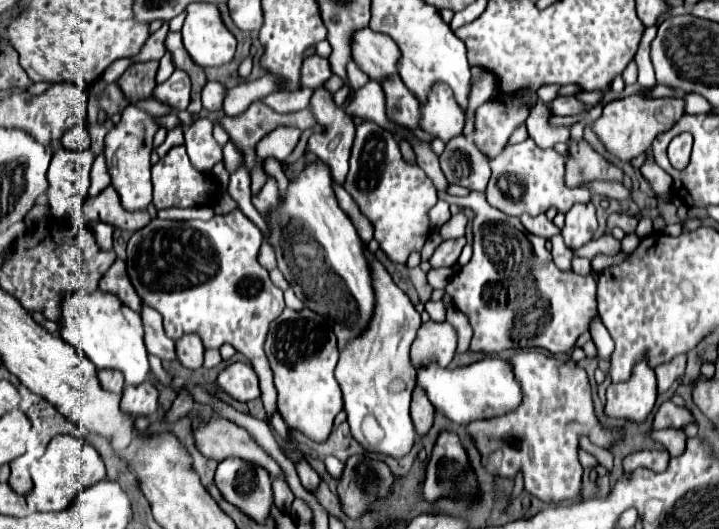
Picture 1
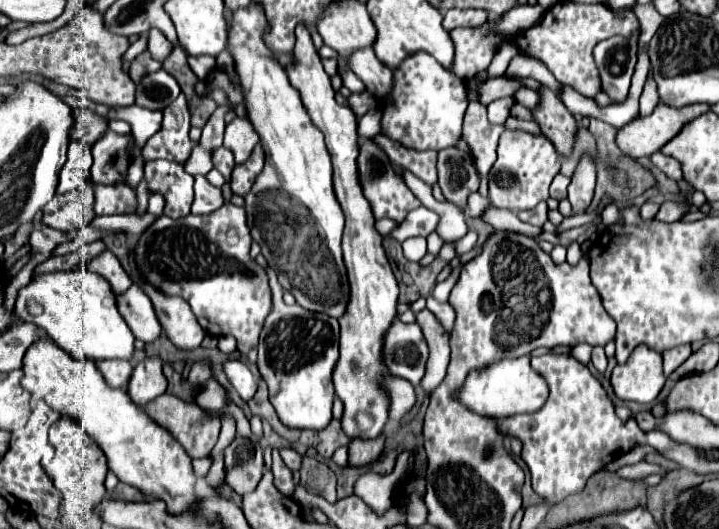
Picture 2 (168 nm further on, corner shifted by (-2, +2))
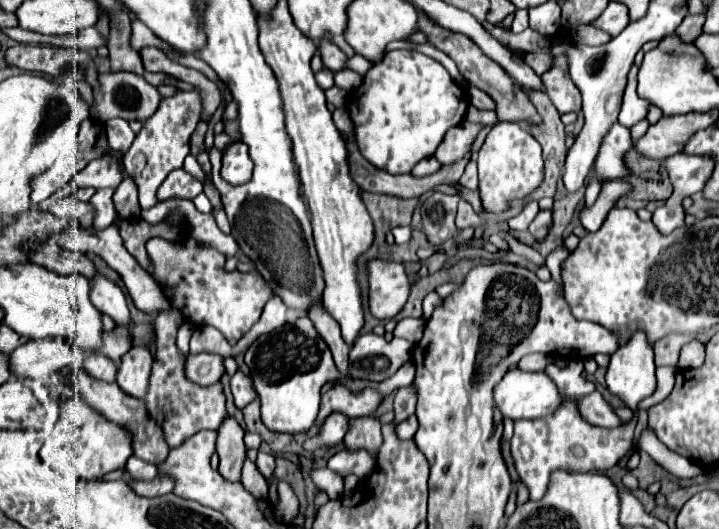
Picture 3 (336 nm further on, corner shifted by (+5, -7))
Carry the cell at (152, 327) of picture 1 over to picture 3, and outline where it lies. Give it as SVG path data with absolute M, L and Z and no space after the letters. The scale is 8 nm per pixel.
M96 276L92 280L90 300L102 314L108 314L118 326L134 324L124 292L114 282L110 282L106 276Z

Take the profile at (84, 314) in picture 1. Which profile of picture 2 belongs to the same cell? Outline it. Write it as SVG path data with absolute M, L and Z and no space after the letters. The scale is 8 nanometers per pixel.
M85 267L33 277L17 293L15 313L21 321L43 327L55 345L77 359L129 359L133 355L135 337L117 311L109 283Z

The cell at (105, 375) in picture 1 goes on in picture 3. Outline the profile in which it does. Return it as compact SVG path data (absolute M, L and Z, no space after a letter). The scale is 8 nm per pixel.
M90 354L90 356L84 356L84 362L82 362L84 370L100 380L100 382L116 382L116 374L118 374L118 366L104 354Z

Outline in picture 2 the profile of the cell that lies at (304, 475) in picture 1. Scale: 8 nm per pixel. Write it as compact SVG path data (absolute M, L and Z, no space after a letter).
M281 447L281 449L279 449L279 455L281 455L283 463L285 463L291 471L297 471L297 469L299 469L299 465L301 465L301 455L299 455L297 451Z

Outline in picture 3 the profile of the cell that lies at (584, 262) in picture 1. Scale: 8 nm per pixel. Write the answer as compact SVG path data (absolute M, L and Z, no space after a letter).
M498 122L486 136L478 154L478 174L480 174L480 196L488 212L504 214L510 204L520 204L530 198L530 194L544 182L544 160L542 148L536 138L522 128L522 124Z

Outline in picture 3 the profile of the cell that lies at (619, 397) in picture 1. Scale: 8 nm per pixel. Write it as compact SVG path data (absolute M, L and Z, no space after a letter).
M636 332L626 346L618 348L610 356L610 366L606 372L606 386L626 408L636 410L638 402L644 400L646 396L650 396L656 388L656 374L654 372L656 372L656 366L654 366L652 346L646 342L646 336L642 332Z

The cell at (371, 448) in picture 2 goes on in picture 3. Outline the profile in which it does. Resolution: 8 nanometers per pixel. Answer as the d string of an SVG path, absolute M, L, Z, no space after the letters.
M374 416L366 418L352 418L350 430L344 436L346 450L366 450L368 454L376 456L378 448L382 446L382 424Z

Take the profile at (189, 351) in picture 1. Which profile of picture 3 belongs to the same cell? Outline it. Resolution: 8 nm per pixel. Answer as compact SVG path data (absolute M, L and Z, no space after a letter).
M116 216L116 220L114 220L114 224L110 224L108 228L104 228L104 230L92 230L92 228L74 228L74 230L70 230L70 232L64 232L64 234L58 234L56 236L56 242L58 242L58 246L62 246L62 248L68 248L68 250L72 250L72 252L82 252L82 254L88 254L88 252L94 252L94 254L98 254L98 256L102 256L104 260L106 260L106 264L112 268L112 270L116 270L120 276L122 276L122 280L124 280L124 284L126 284L126 290L128 290L128 294L130 294L130 298L132 298L132 302L134 302L134 306L138 308L138 310L142 310L142 312L146 312L146 314L160 314L160 312L168 312L170 308L172 308L172 304L170 304L170 300L164 296L164 292L162 292L162 288L158 286L158 284L154 284L154 280L152 280L152 276L134 260L134 256L130 256L130 252L124 248L124 242L122 242L122 238L120 238L120 232L118 232L118 224L122 222L122 216Z

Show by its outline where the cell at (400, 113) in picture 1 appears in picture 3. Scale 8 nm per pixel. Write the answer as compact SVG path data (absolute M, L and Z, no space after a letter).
M324 36L320 40L320 56L322 56L322 62L328 70L332 72L340 72L346 68L346 62L348 62L348 56L334 44L328 42L328 36Z

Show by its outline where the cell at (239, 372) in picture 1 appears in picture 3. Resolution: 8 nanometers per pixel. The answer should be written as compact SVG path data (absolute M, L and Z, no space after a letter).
M240 370L230 378L230 390L234 396L236 408L244 408L246 404L250 404L256 398L256 394L252 390L252 380L246 374L242 374Z

